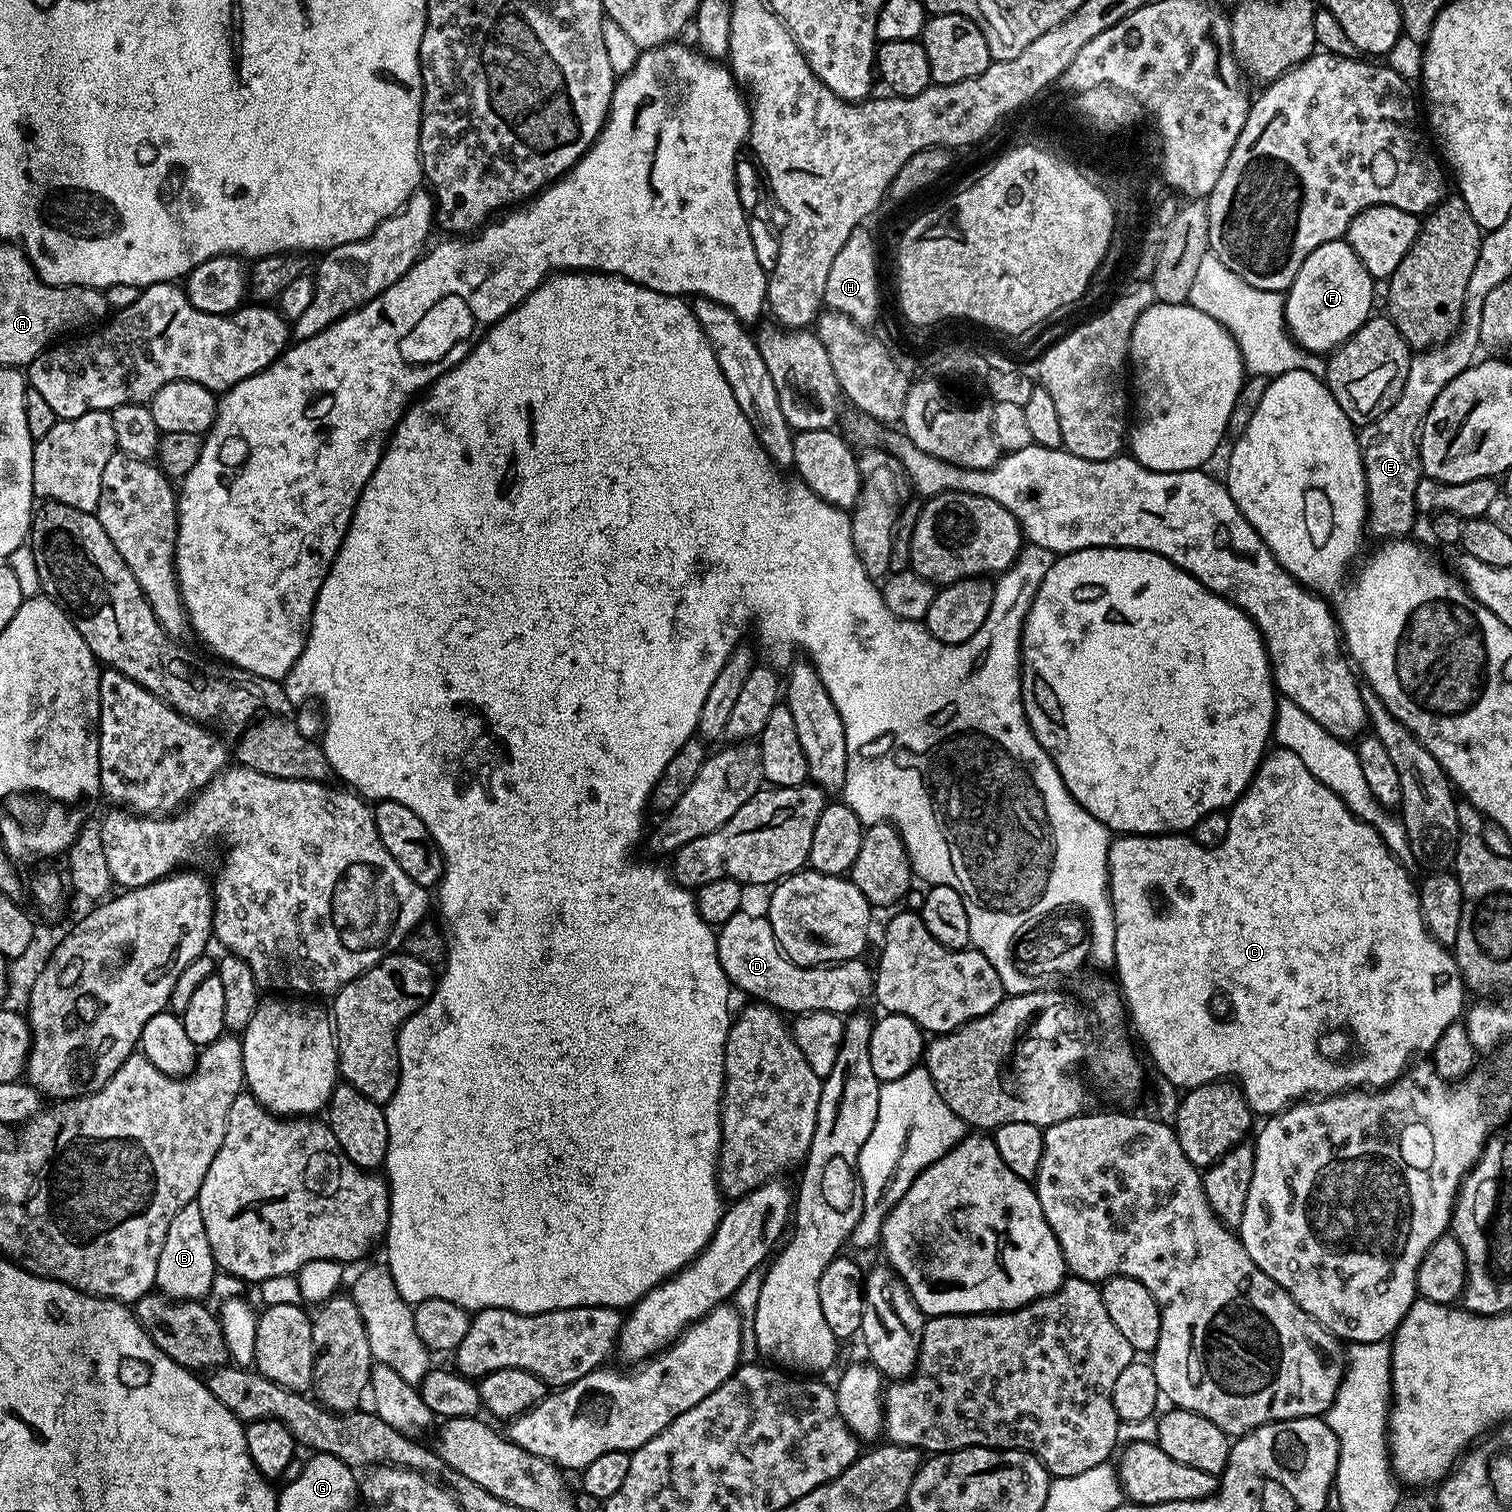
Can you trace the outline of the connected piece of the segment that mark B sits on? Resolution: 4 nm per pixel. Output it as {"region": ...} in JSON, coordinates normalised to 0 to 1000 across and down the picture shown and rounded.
{"region":[[[132,796],[120,798],[115,806],[112,806],[112,813],[110,813],[110,821],[107,821],[107,829],[104,829],[103,852],[112,860],[134,860],[144,845],[144,839],[139,821],[136,819],[136,808],[134,808]]]}

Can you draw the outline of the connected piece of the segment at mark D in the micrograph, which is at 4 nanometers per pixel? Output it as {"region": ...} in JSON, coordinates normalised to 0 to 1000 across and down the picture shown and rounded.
{"region":[[[491,602],[483,607],[483,610],[476,612],[474,616],[474,630],[475,636],[478,636],[478,642],[480,644],[482,651],[493,658],[497,659],[498,662],[505,663],[517,670],[531,671],[533,669],[552,669],[554,671],[563,671],[572,666],[578,656],[578,643],[571,637],[571,634],[558,635],[556,638],[546,638],[538,640],[534,640],[526,638],[522,633],[519,632],[512,620],[512,615],[509,612],[507,605],[497,606],[495,602]]]}

